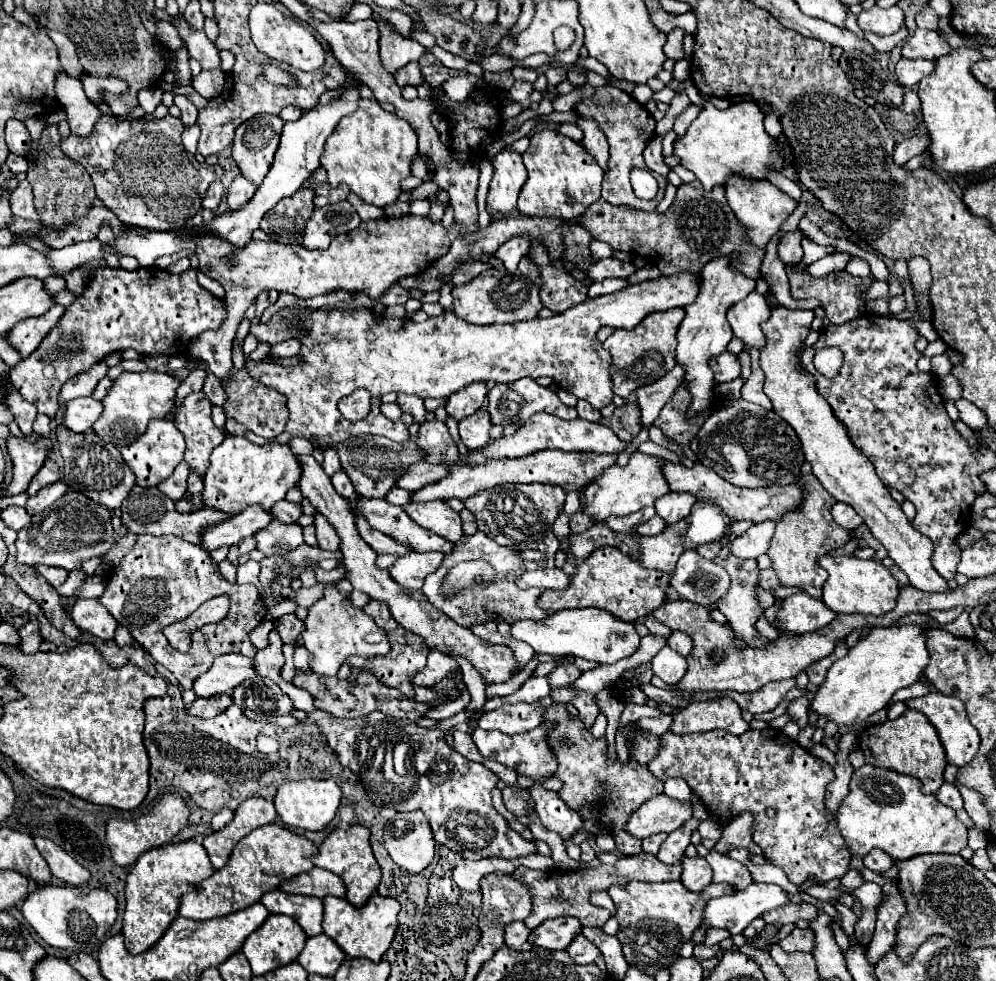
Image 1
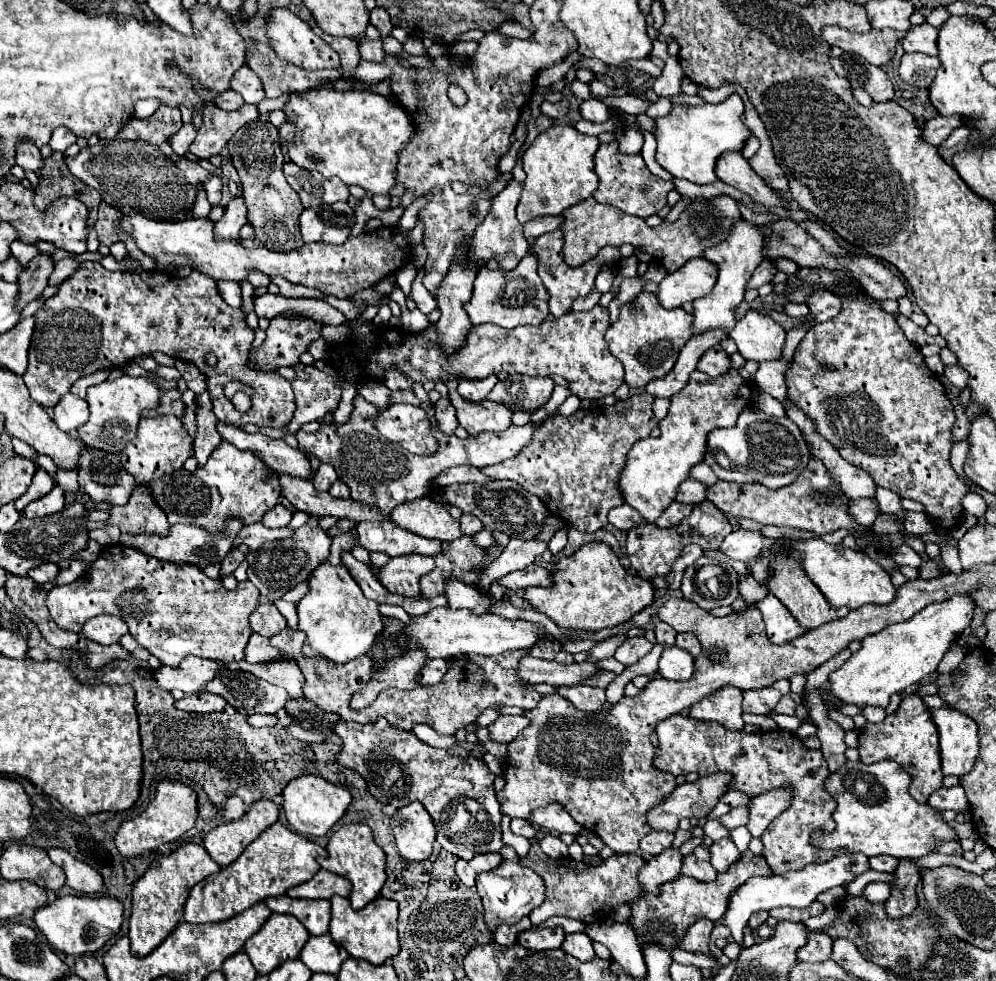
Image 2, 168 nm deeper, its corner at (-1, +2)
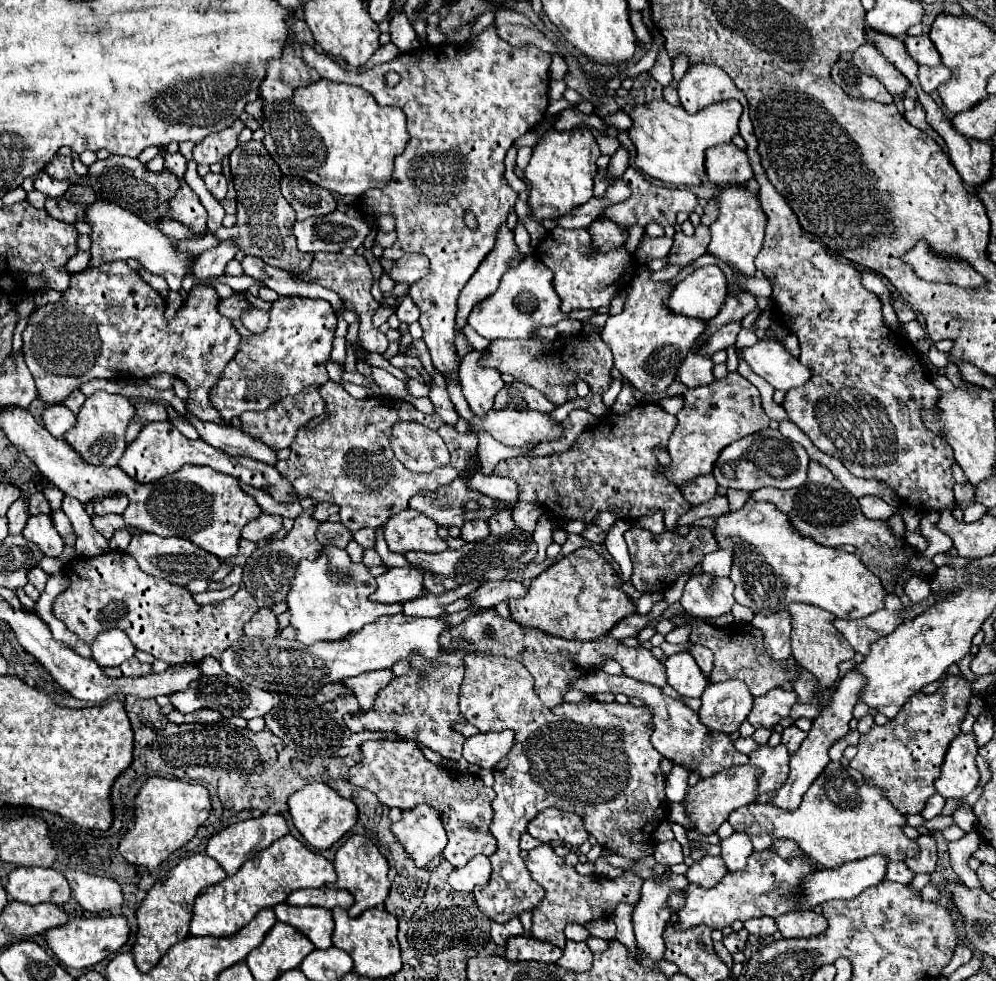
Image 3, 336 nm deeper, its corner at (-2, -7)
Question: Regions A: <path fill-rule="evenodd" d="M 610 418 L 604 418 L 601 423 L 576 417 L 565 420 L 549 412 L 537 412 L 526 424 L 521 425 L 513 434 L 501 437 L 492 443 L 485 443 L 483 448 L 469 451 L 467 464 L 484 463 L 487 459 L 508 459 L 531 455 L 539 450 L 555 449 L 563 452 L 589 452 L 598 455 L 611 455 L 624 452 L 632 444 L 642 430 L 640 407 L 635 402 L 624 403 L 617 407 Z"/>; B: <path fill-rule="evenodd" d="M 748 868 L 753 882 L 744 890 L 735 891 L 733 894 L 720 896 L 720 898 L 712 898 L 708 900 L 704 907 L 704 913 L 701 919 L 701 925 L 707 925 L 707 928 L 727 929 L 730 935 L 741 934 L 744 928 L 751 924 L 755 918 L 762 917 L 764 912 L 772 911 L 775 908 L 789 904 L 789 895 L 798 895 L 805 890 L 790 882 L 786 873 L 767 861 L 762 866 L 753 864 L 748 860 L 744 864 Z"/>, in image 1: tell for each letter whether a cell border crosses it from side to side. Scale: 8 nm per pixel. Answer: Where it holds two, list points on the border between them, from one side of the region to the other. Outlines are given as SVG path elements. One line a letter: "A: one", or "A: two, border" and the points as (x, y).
A: two, border (602, 421), (621, 439), (630, 441)
B: two, border (753, 881), (776, 883), (787, 894)

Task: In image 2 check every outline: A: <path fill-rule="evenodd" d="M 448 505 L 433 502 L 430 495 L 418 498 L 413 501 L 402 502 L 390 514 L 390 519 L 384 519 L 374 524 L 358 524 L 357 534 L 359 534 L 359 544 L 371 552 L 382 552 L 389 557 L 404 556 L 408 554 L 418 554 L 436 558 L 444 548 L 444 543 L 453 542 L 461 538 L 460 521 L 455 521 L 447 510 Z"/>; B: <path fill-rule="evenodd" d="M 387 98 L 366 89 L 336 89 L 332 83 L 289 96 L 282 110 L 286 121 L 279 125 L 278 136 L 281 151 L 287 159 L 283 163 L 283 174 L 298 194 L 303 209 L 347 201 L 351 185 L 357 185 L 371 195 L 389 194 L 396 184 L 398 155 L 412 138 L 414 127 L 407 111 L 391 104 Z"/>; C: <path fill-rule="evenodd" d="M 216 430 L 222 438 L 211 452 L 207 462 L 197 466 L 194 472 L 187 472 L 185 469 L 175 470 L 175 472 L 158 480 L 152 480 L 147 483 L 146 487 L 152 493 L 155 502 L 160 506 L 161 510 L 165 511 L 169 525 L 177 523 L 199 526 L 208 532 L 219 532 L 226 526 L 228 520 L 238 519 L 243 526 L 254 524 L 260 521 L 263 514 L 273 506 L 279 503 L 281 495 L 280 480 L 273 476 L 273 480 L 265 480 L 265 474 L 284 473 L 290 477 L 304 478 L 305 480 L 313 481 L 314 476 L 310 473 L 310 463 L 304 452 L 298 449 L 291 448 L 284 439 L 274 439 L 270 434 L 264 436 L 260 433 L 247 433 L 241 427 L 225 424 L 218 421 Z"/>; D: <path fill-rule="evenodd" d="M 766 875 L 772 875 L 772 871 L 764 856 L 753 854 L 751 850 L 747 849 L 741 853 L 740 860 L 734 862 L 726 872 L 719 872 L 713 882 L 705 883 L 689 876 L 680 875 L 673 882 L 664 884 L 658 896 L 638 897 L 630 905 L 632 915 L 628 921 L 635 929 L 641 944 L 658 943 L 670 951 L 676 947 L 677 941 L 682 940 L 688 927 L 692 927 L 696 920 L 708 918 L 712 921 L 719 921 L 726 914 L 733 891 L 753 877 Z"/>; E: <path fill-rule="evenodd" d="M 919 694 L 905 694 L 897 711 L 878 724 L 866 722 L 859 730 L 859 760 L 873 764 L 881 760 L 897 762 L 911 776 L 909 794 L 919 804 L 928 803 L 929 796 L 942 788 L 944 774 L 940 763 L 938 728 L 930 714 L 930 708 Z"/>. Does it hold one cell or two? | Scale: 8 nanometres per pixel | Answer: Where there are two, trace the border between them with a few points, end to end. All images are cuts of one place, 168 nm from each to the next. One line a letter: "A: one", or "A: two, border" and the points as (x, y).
A: two, border (389, 519), (396, 525), (413, 533), (423, 537), (436, 538), (443, 543)
B: two, border (287, 160), (294, 161), (300, 167), (316, 170), (325, 178), (337, 176), (347, 187)
C: two, border (222, 441), (228, 441), (240, 449), (251, 451), (271, 472)
D: one
E: one

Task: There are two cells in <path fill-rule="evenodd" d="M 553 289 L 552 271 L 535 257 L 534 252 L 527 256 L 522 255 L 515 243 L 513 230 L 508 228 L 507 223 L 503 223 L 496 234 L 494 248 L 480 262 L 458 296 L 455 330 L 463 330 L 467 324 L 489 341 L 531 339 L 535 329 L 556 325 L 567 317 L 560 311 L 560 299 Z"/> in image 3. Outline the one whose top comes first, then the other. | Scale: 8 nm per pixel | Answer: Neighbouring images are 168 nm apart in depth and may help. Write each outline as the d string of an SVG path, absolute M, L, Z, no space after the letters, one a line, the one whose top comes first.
M503 223L496 234L494 248L480 262L458 296L455 330L463 330L474 305L496 292L507 271L518 267L523 259L525 255L515 243L513 230Z
M533 252L525 256L518 267L507 271L496 292L474 305L468 317L467 325L470 325L478 335L489 341L495 341L496 339L531 339L535 329L556 325L567 317L560 311L560 299L553 289L552 271L540 262Z

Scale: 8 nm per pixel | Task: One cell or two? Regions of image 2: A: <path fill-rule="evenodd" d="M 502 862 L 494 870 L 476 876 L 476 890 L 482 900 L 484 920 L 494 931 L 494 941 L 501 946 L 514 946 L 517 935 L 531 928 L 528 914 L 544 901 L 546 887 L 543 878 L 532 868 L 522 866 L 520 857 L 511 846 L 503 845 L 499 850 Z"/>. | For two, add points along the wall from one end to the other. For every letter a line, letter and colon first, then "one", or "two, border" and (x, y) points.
A: two, border (527, 915), (514, 923), (500, 924), (495, 931)

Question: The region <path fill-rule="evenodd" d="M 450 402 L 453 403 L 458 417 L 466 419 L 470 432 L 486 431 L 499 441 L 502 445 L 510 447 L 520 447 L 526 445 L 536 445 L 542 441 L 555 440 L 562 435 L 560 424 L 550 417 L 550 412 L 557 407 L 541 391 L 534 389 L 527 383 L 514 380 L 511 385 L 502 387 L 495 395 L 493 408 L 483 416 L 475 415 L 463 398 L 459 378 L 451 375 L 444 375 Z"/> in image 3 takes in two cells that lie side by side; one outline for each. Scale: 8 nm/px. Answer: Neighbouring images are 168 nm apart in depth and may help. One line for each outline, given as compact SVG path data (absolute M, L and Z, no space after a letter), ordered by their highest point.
M444 375L444 379L446 381L450 402L453 403L458 417L466 419L468 427L470 427L470 432L486 431L486 433L492 435L496 441L510 447L520 447L529 444L536 445L542 443L542 441L558 439L562 435L560 424L556 420L553 420L549 414L540 413L539 411L515 411L514 409L495 410L491 408L491 410L483 416L475 415L467 405L466 399L463 398L459 378Z
M514 380L511 385L502 387L495 395L493 409L514 409L515 411L539 411L550 414L557 405L554 405L541 391L534 389L527 383Z

